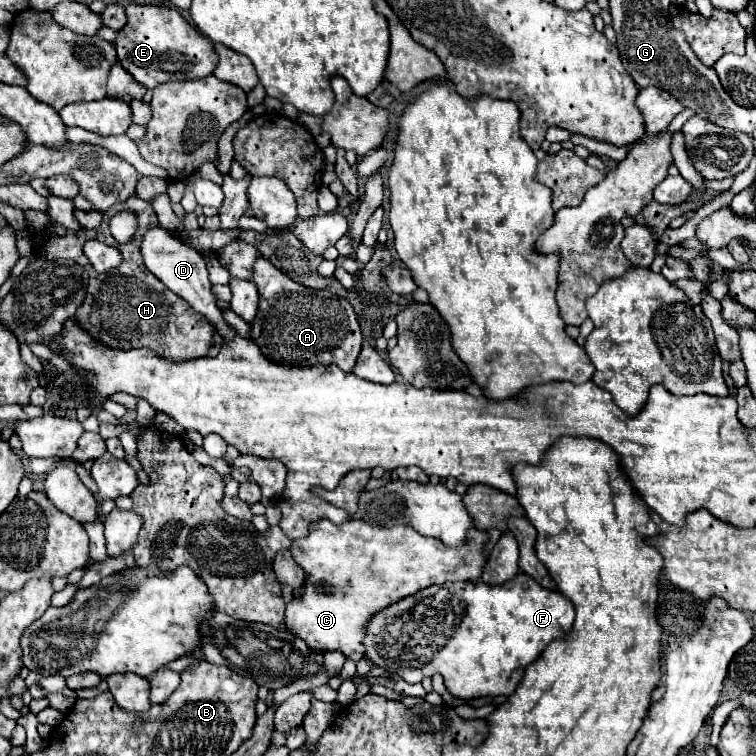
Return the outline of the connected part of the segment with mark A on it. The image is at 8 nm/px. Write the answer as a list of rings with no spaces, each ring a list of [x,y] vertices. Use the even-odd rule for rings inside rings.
[[[262,256],[254,264],[252,282],[260,294],[258,314],[252,322],[252,340],[268,360],[282,366],[310,366],[310,360],[312,364],[334,362],[340,370],[352,372],[362,348],[362,332],[346,298],[328,290],[310,290],[284,276]]]

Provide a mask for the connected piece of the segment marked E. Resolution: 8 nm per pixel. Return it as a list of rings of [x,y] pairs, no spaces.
[[[128,4],[126,14],[128,24],[118,32],[114,46],[118,50],[118,62],[142,86],[154,88],[168,80],[206,78],[214,72],[218,64],[214,44],[192,28],[178,10],[152,4]]]

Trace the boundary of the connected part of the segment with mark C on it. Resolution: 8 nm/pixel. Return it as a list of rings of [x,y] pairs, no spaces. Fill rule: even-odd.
[[[320,520],[310,526],[310,534],[306,538],[292,542],[292,556],[298,566],[302,566],[306,580],[304,580],[304,594],[298,600],[292,600],[286,606],[286,626],[296,636],[300,636],[310,648],[326,648],[326,650],[342,650],[346,658],[358,662],[364,656],[364,628],[374,612],[390,606],[392,602],[424,590],[432,584],[444,584],[444,582],[468,582],[468,580],[480,580],[486,554],[484,544],[490,540],[490,534],[478,528],[472,528],[468,532],[468,542],[462,546],[446,546],[444,542],[436,538],[426,538],[418,534],[416,530],[408,526],[392,526],[392,528],[380,528],[370,526],[362,520],[350,520],[340,526],[332,524],[330,520]]]

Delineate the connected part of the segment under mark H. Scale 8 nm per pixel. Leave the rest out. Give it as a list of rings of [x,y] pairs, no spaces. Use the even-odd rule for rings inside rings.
[[[132,194],[124,204],[114,204],[110,208],[110,212],[120,212],[122,208],[136,210],[138,224],[140,224],[134,240],[128,244],[114,242],[110,228],[108,228],[108,218],[104,216],[104,224],[100,224],[100,228],[96,232],[80,230],[80,232],[68,232],[62,238],[50,236],[50,238],[44,238],[44,244],[40,246],[42,256],[46,256],[46,258],[70,258],[70,260],[82,264],[84,270],[90,274],[88,296],[76,312],[80,326],[88,334],[92,334],[96,340],[100,340],[102,344],[112,346],[112,348],[126,350],[126,348],[144,348],[146,346],[146,348],[156,350],[162,358],[168,358],[174,362],[180,362],[180,360],[184,362],[184,360],[206,356],[210,346],[212,346],[212,334],[214,334],[212,324],[206,322],[204,316],[192,310],[189,304],[179,296],[175,296],[172,302],[172,290],[168,290],[156,276],[152,276],[152,272],[146,270],[142,260],[132,260],[132,250],[134,252],[140,250],[140,240],[146,232],[146,226],[158,226],[156,214],[154,214],[150,202],[144,202],[142,198]],[[92,238],[98,238],[104,244],[120,250],[122,262],[118,268],[108,270],[104,274],[98,274],[92,268],[90,260],[82,252],[84,242],[92,240]],[[96,308],[108,308],[108,320],[116,320],[116,324],[88,324],[88,316],[100,316],[100,312],[96,312]],[[80,316],[84,316],[84,320],[80,320]]]

